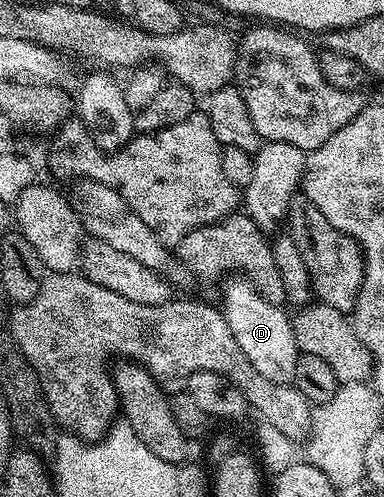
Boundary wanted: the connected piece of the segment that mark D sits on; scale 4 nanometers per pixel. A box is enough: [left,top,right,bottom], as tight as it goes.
[223,273,298,384]

